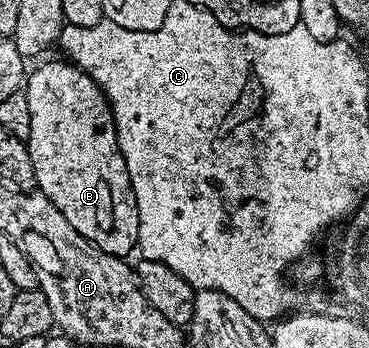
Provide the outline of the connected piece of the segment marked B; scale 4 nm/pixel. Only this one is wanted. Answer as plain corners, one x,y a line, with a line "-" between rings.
67,60
48,61
45,65
40,65
36,70
29,72
26,77
26,92
28,102
30,103
30,135
28,136
28,150
30,151
30,159
34,163
34,175
36,176
36,189
46,195
46,199
50,199
50,203
54,203
54,207
58,207
58,211
62,211
62,215
66,215
66,223
70,223
70,227
74,227
74,231
78,231
78,235
82,235
91,245
97,245
102,251
106,251
115,257
127,258
128,252
137,248
136,240
138,239
138,207
136,206
136,196
132,190
130,183
130,175
126,171
126,163
123,161
124,156
120,150
118,143
118,135
116,134
116,124
114,123
114,115
111,107
108,106
108,99
98,87
98,83
94,83
94,79
90,79
90,75
86,75
77,65
69,63

